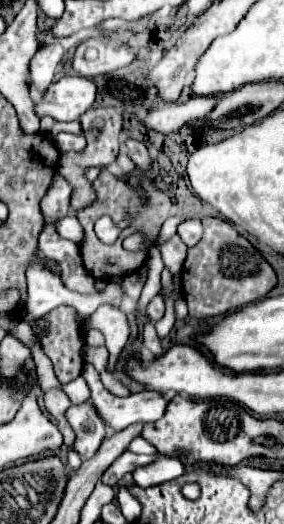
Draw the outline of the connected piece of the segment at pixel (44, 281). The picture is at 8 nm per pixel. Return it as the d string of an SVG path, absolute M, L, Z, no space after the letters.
M40 260L30 262L30 266L26 268L26 282L28 282L28 300L26 300L26 304L24 304L24 310L20 312L24 320L36 320L36 318L40 318L40 316L46 316L50 310L54 310L54 308L58 308L58 306L72 306L72 308L76 308L82 316L92 316L100 304L118 306L118 304L120 304L120 296L122 296L122 290L120 290L120 288L106 288L102 294L80 294L80 292L68 290L68 288L62 284L60 274L52 272L52 270L50 270L48 266L44 266Z

